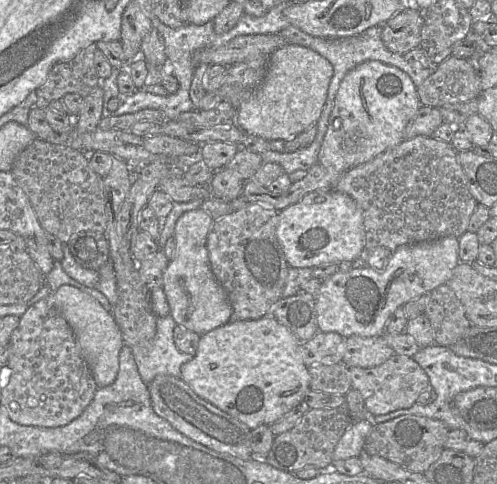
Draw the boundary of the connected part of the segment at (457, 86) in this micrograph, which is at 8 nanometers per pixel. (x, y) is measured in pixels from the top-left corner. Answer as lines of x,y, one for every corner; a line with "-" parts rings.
450,55
417,87
422,106
441,108
477,99
481,94
478,71
467,59

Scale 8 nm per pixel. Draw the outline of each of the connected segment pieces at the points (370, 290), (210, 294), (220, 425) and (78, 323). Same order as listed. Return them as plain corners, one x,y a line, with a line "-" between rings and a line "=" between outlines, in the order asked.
444,237
433,241
426,241
420,242
416,244
410,244
399,247
395,250
387,264
387,266
383,270
374,270
370,267
366,268
350,268
351,262
341,262
342,264
341,269
322,281
321,287
319,292
314,300
315,311
316,311
316,318
317,318
317,325
318,329
321,332
336,332
347,338
352,335
359,335
362,337
375,337
375,336
382,336
385,326
388,322
390,316
394,313
394,311
399,308
403,307
406,303
415,299
419,296
429,294
432,290
437,288
440,285
446,284
449,278
451,277
452,271
455,267
460,263
459,256
458,256
458,249
459,249
459,242
458,238
456,237
=
202,209
183,213
177,220
173,237
175,254
163,274
162,289
170,315
177,325
203,335
232,320
232,307
228,296
215,278
209,261
207,237
214,219
=
158,375
148,384
148,390
155,413
184,436
219,453
240,459
253,458
251,430
237,418
198,396
181,378
=
62,285
51,294
56,307
72,328
80,353
91,371
97,388
111,385
118,374
119,353
124,345
121,330
112,312
106,311
89,294
70,285

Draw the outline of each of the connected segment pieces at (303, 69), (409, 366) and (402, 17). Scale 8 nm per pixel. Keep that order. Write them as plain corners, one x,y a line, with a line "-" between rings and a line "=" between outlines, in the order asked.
286,44
269,56
264,80
236,111
236,125
267,141
292,139
317,124
332,76
333,66
323,56
301,45
=
397,354
373,368
349,367
349,375
351,389
360,392
365,409
374,416
410,408
416,403
419,395
430,386
427,374
413,358
=
404,8
381,25
381,39
390,51
403,56
408,51
419,48
422,25
422,11

